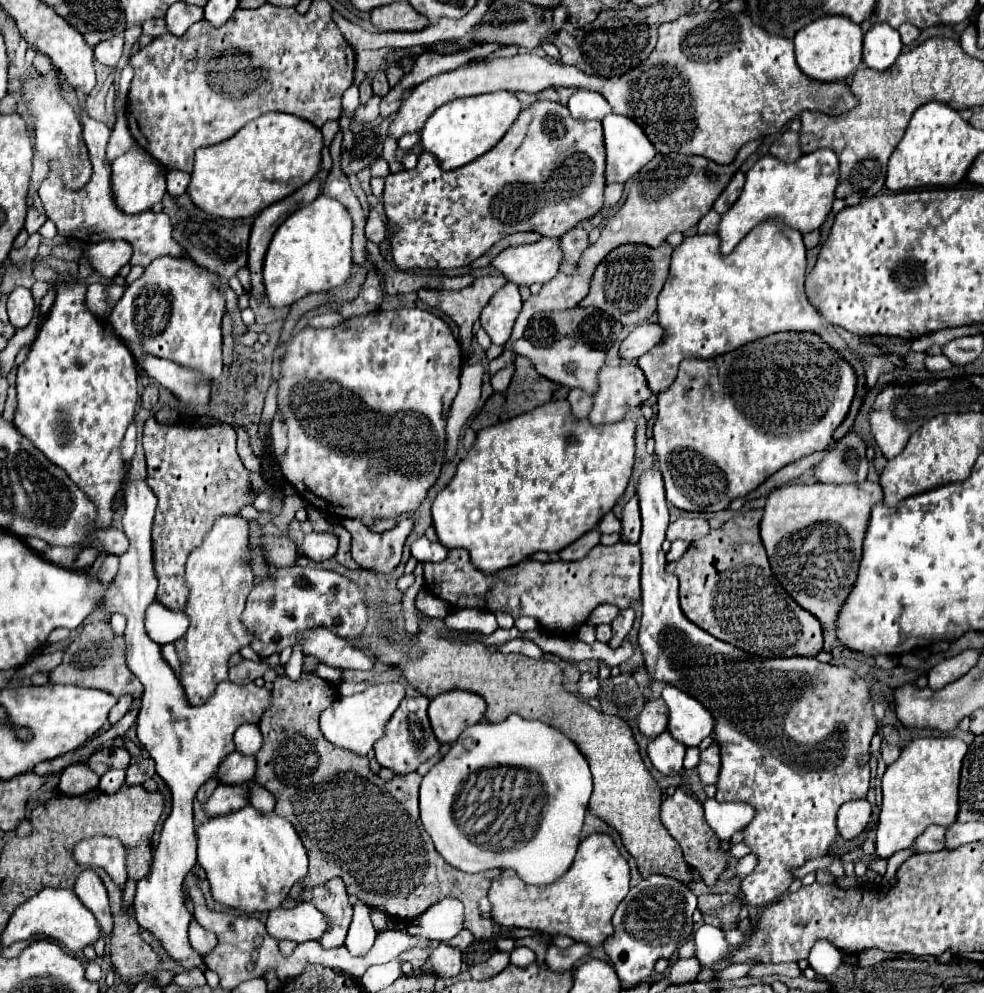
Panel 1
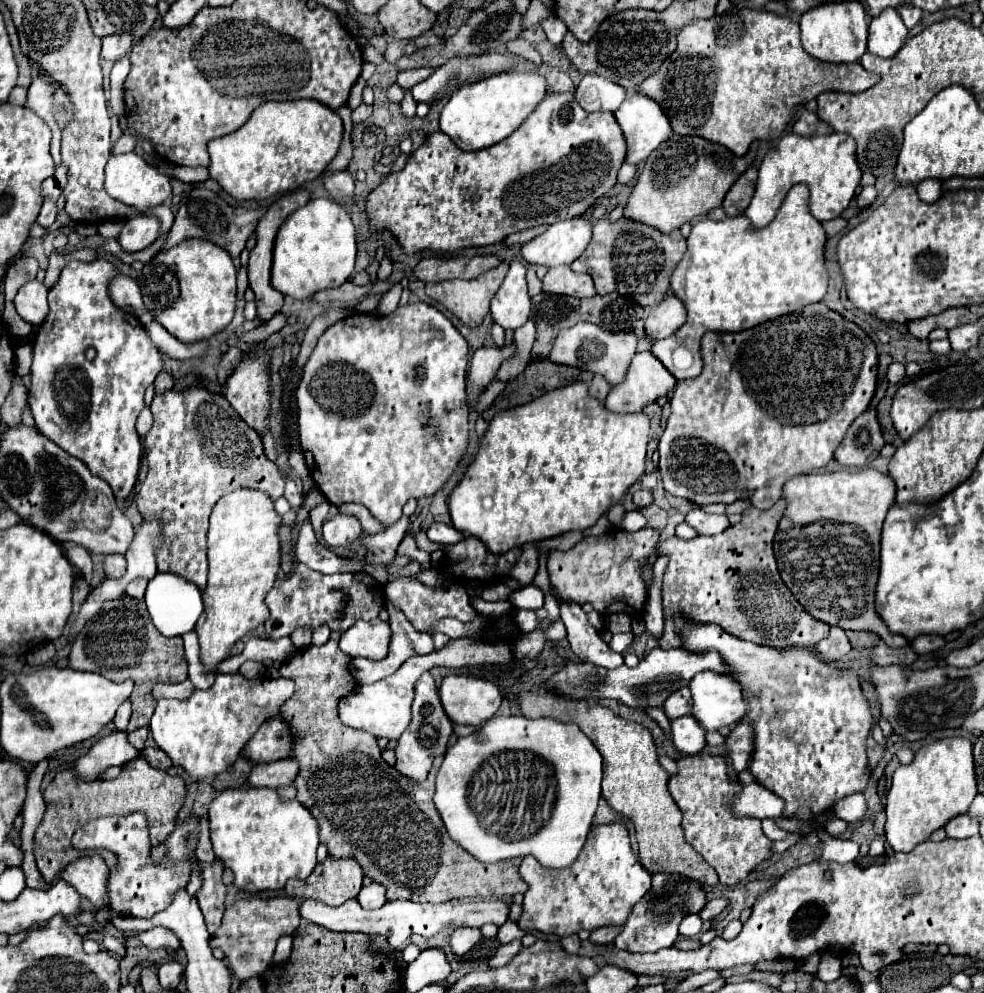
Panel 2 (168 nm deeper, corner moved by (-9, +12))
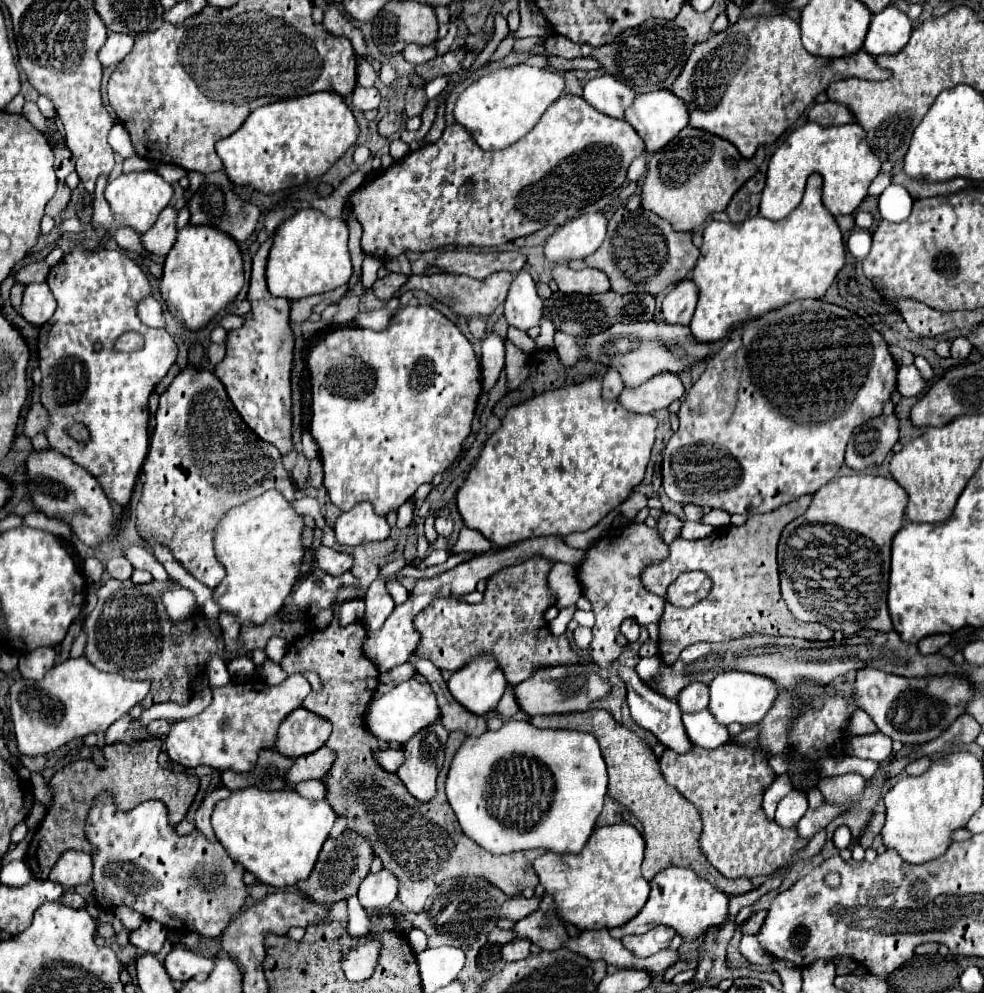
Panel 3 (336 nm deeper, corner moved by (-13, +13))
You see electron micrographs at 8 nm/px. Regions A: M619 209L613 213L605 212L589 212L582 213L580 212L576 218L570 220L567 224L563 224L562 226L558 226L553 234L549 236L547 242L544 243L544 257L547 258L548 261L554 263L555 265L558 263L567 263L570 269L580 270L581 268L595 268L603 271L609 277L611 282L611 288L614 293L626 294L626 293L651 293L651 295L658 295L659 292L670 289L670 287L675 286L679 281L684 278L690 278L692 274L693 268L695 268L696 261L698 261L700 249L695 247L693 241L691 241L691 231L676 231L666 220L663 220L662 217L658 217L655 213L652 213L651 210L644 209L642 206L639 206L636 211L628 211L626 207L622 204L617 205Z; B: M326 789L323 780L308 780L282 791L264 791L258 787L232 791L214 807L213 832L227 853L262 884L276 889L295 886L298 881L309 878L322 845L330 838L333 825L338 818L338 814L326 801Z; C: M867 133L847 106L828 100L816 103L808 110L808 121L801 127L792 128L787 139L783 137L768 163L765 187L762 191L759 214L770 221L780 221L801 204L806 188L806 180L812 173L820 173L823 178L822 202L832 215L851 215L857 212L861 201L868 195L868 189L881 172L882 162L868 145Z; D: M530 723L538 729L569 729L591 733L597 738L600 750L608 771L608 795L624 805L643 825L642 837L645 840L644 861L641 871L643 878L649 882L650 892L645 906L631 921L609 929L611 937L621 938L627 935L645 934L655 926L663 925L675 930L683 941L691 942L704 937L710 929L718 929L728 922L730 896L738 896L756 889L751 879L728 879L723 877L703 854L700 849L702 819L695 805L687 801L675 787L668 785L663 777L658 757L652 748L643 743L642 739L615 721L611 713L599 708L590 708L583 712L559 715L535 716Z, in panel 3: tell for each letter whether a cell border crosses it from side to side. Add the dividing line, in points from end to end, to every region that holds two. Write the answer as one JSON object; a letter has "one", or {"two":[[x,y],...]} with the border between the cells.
{"A":{"two":[[609,215],[605,235],[599,246],[591,254],[580,259],[570,259],[567,263]]},"B":{"two":[[293,787],[301,796],[325,800]]},"C":{"two":[[808,120],[824,125],[855,122]]},"D":{"two":[[650,881],[659,870],[666,866],[684,866],[691,868],[729,896]]}}

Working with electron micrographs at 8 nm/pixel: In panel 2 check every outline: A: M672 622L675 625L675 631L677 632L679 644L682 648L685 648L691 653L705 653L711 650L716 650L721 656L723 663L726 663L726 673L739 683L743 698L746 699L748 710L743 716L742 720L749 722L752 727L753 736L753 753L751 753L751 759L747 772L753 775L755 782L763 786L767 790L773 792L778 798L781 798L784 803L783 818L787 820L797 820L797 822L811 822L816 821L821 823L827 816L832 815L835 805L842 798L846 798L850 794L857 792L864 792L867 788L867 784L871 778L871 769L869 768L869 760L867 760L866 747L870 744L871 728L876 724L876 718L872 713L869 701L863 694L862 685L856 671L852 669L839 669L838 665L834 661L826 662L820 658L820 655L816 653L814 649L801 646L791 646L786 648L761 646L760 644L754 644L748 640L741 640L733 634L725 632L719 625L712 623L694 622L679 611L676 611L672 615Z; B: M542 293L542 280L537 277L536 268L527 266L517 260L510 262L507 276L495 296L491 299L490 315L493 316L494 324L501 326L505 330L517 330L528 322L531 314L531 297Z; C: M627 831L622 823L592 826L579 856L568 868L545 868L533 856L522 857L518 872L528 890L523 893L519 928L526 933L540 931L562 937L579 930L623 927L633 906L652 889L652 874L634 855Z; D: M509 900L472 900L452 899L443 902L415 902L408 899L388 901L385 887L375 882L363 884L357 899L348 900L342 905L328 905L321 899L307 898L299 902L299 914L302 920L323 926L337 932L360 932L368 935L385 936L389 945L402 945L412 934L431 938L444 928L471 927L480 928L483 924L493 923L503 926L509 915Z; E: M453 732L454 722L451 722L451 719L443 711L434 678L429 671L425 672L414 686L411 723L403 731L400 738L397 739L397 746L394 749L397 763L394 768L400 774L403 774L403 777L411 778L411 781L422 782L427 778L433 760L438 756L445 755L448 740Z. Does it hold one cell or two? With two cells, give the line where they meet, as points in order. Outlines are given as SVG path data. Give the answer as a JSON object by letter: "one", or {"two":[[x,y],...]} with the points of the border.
{"A":"one","B":{"two":[[528,266],[525,270],[525,279],[527,292],[530,297]]},"C":"one","D":{"two":[[357,899],[363,908],[377,908],[388,901]]},"E":"one"}

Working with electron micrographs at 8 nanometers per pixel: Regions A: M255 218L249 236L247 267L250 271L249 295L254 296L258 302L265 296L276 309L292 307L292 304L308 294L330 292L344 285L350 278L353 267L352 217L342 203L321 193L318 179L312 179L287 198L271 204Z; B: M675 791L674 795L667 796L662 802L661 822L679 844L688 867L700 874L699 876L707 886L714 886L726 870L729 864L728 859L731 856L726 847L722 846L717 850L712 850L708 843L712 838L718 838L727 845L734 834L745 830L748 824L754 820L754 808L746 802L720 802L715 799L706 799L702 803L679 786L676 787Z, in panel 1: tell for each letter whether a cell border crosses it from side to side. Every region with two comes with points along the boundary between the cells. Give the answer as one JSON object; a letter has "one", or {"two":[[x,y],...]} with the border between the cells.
{"A":{"two":[[320,192],[311,202],[296,209],[271,237],[262,263],[265,295]]},"B":{"two":[[703,803],[702,806],[707,824],[717,837]]}}

